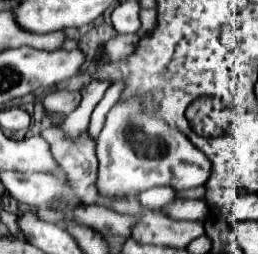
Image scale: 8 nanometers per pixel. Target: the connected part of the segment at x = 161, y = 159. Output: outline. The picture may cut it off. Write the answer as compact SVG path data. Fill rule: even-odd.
M127 98L125 102L117 102L105 118L105 126L97 138L97 160L99 160L99 192L103 196L137 196L153 186L171 186L175 190L193 190L197 186L205 186L213 174L213 166L209 158L197 150L185 134L179 134L173 126L163 126L161 120L147 116L145 98Z

